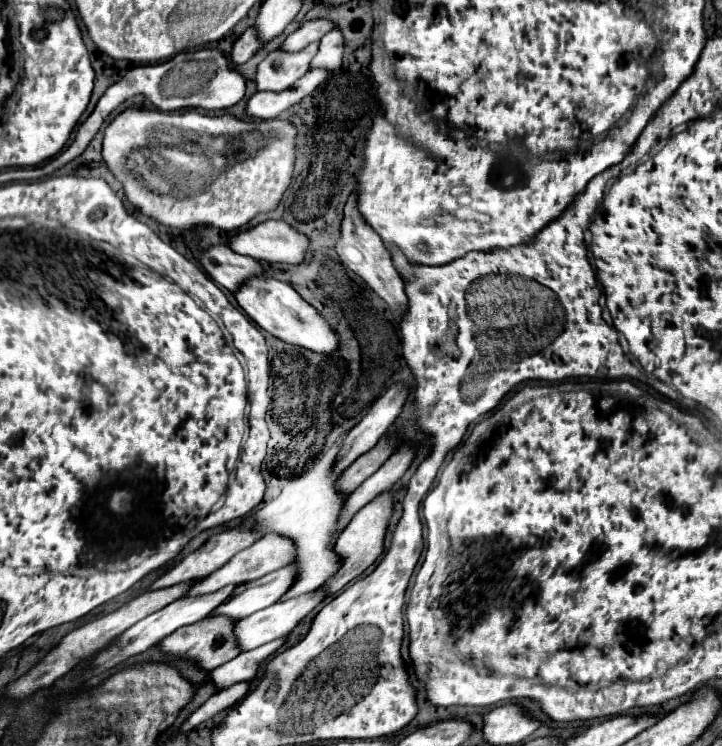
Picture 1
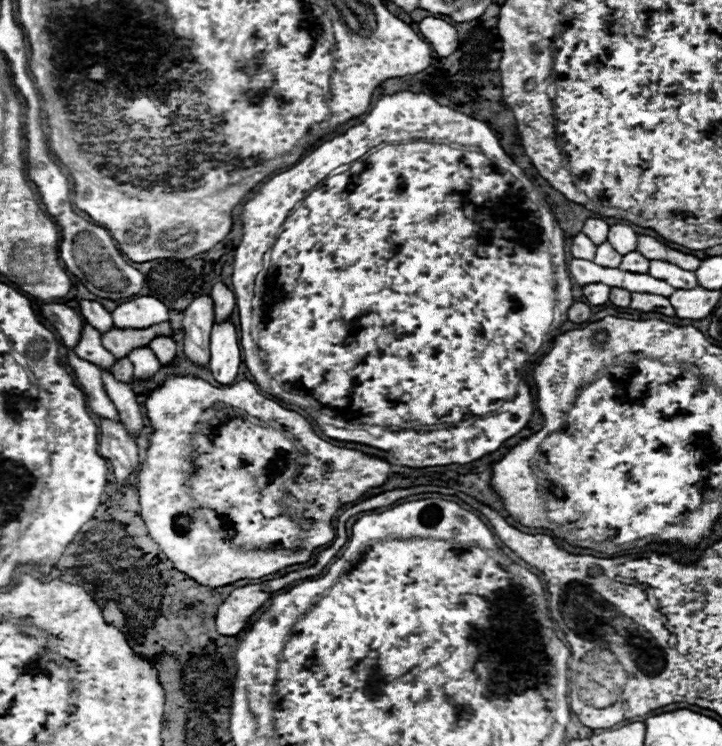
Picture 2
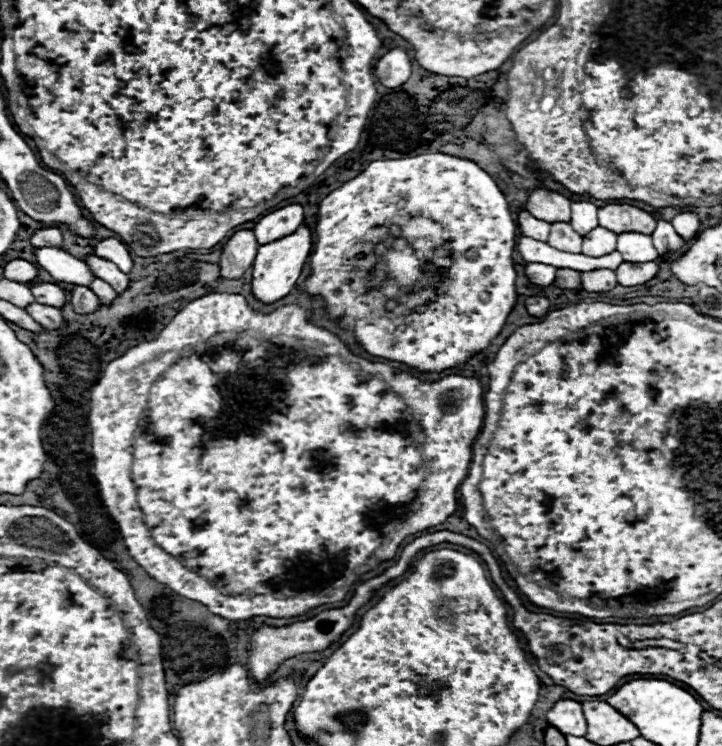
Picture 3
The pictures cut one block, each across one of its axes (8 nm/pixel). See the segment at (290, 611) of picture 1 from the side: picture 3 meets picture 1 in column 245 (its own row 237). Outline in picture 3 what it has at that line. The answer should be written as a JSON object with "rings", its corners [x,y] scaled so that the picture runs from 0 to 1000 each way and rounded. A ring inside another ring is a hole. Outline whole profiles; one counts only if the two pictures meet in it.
{"rings":[[[861,311],[856,314],[853,335],[870,351],[900,351],[911,349],[911,338],[903,327],[903,319],[884,311]]]}

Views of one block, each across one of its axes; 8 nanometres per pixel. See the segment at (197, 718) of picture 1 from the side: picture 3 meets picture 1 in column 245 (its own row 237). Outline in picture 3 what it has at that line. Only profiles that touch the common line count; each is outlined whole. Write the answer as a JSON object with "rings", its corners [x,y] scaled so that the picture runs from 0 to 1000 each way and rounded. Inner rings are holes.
{"rings":[[[947,284],[947,287],[939,287],[934,295],[931,295],[931,303],[934,308],[953,324],[953,322],[961,322],[970,311],[970,295],[964,287],[958,284]]]}

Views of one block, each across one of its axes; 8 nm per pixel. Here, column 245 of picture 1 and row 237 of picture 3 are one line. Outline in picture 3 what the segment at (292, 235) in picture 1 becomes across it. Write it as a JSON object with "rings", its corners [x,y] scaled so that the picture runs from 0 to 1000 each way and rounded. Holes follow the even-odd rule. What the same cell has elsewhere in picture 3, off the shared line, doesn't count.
{"rings":[[[330,308],[307,335],[305,370],[313,375],[330,375],[349,357],[357,330],[349,308]]]}

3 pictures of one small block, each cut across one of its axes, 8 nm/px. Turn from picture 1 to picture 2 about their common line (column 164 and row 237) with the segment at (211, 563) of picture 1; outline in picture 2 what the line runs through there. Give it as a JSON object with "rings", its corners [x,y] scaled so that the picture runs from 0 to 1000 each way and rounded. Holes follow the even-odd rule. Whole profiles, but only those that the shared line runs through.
{"rings":[[[806,311],[803,314],[798,314],[795,319],[792,319],[792,330],[789,330],[789,340],[795,343],[795,346],[823,346],[823,332],[825,332],[825,327],[814,319],[814,316],[809,316]]]}

